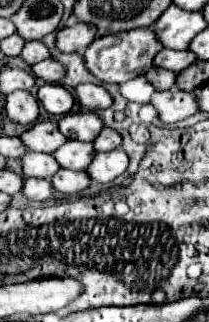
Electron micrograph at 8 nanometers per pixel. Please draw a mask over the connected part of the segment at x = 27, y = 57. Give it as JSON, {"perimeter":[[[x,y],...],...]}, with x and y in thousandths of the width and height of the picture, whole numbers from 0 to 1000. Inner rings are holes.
{"perimeter":[[[134,127],[134,134],[115,140],[96,177],[105,177],[124,196],[163,202],[172,189],[230,183],[230,177],[239,177],[239,158],[230,158],[230,146],[220,146],[201,127]]]}

